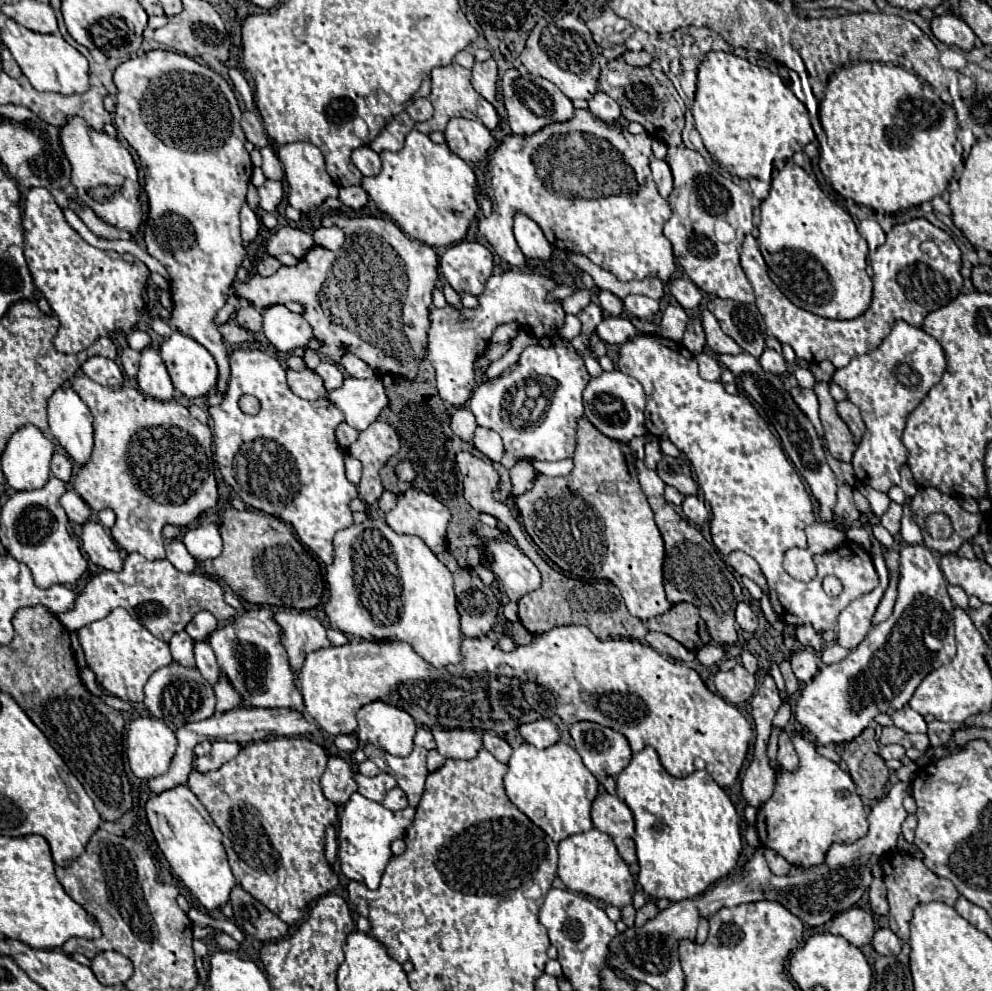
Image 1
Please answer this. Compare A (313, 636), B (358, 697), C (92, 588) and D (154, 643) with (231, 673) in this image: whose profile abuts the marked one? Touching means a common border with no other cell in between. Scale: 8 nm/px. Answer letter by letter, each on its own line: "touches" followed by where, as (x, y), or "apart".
A: touches (283, 642)
B: touches (301, 693)
C: touches (229, 620)
D: apart

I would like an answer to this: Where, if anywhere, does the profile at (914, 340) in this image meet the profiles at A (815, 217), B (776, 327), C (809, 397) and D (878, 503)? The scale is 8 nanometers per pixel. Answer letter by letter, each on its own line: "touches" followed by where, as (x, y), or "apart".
A: apart
B: touches (882, 340)
C: apart
D: touches (874, 488)

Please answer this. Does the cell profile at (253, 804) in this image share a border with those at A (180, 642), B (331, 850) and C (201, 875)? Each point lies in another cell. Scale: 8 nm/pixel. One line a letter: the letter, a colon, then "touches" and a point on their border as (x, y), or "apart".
A: apart
B: touches (324, 844)
C: touches (216, 827)

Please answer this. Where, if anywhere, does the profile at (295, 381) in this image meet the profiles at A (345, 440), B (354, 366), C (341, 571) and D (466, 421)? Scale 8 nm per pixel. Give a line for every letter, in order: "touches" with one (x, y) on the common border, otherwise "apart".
A: apart
B: apart
C: apart
D: apart

